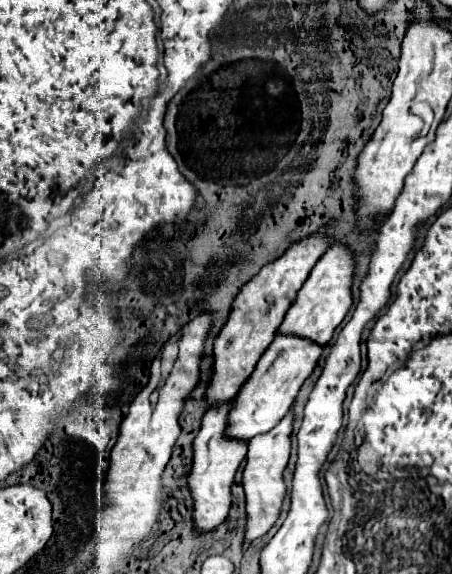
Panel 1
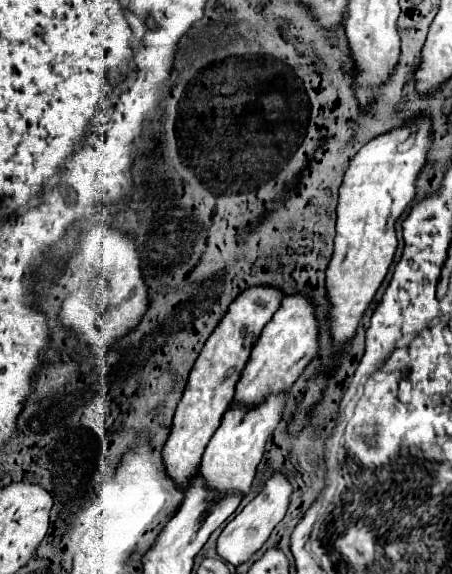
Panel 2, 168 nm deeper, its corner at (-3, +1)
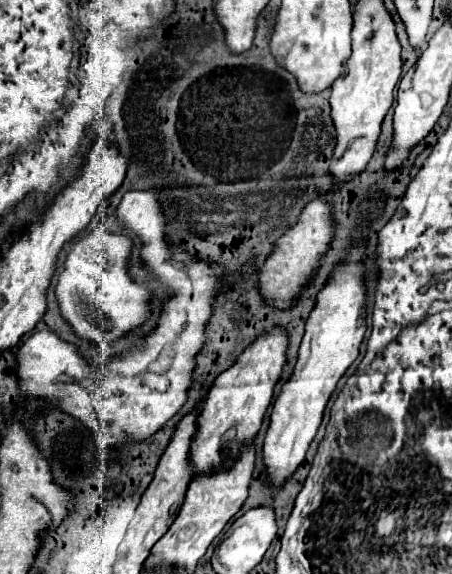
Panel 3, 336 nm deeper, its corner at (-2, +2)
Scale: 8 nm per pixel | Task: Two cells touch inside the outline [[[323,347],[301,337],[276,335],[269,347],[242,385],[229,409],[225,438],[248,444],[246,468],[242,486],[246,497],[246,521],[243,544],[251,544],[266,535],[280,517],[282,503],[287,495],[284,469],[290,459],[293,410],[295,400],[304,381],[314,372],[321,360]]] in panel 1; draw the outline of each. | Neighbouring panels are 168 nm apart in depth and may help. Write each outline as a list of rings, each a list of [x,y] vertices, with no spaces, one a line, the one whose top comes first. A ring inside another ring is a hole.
[[[276,335],[264,354],[259,357],[252,375],[233,399],[225,425],[225,438],[249,444],[255,435],[267,433],[276,427],[289,410],[294,408],[300,388],[314,372],[322,352],[323,347],[312,344],[312,341],[301,337]]]
[[[289,410],[278,425],[264,434],[255,435],[248,444],[246,468],[243,471],[242,486],[246,497],[246,521],[243,544],[251,544],[266,535],[280,517],[282,503],[287,495],[284,469],[290,459],[291,434],[293,432],[293,410]]]

